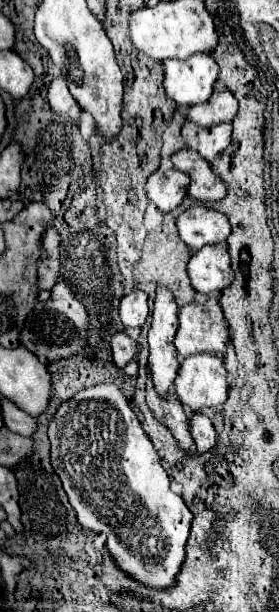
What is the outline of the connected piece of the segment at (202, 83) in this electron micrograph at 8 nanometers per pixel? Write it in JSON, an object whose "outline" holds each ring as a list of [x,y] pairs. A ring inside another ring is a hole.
{"outline":[[[193,54],[187,60],[165,60],[163,70],[163,88],[179,106],[207,102],[219,76],[219,66],[209,54]]]}

